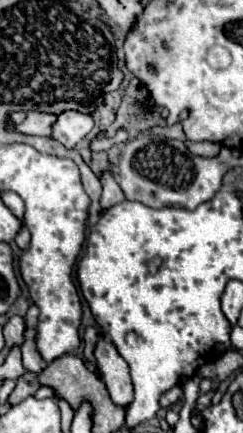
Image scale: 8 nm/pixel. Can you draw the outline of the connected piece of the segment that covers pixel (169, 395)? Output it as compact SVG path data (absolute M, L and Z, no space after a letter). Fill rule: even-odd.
M175 386L175 388L171 388L171 390L167 390L161 396L159 400L160 406L163 406L163 408L171 408L179 398L183 396L183 390L181 390L181 386Z

